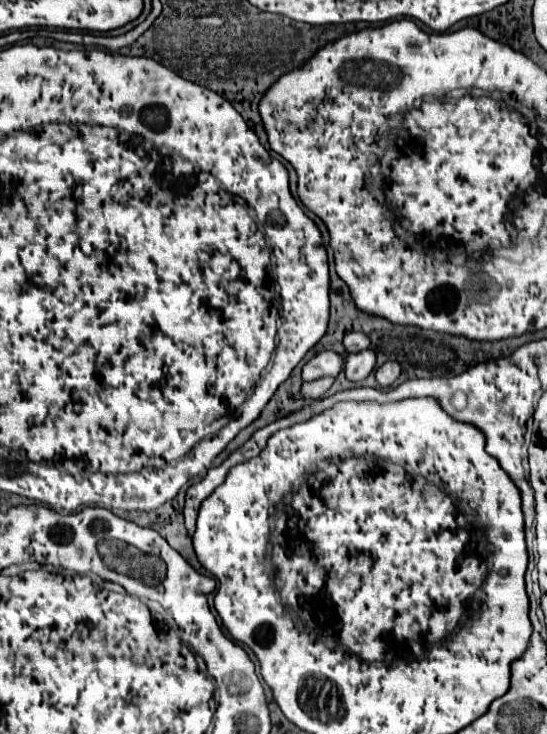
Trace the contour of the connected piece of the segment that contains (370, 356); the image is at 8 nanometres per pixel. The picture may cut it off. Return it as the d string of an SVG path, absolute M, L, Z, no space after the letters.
M364 349L358 353L350 353L346 357L344 373L350 381L362 381L368 377L368 373L374 369L374 365L376 365L376 351Z

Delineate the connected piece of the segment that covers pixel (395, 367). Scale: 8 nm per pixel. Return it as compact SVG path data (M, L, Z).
M386 361L384 365L380 365L378 367L378 377L376 377L376 381L382 385L382 387L390 387L396 379L398 379L398 375L402 373L402 365L398 363L398 361Z

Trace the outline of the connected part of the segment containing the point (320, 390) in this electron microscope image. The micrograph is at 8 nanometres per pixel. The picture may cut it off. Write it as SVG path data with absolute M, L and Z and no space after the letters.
M334 377L314 379L314 381L302 385L302 395L308 399L320 399L322 395L326 395L326 391L332 387L332 383L334 383Z

